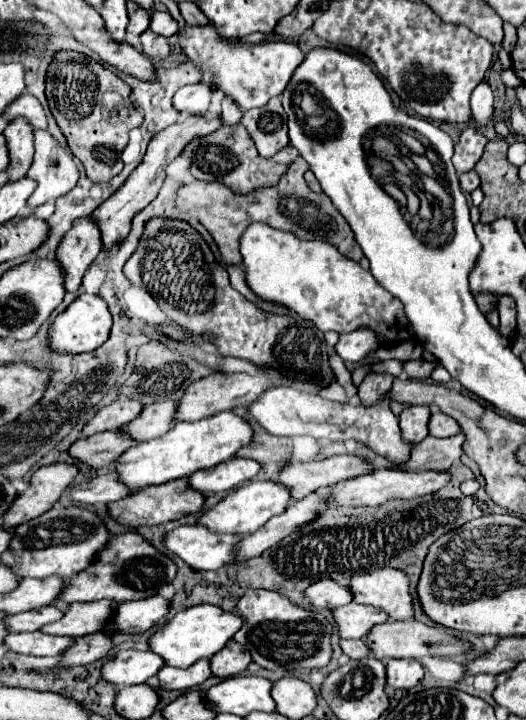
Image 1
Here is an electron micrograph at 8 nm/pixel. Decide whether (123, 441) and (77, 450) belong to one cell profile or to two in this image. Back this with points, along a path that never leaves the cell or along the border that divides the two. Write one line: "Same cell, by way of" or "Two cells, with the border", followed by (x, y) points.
Same cell, by way of (100, 446)

